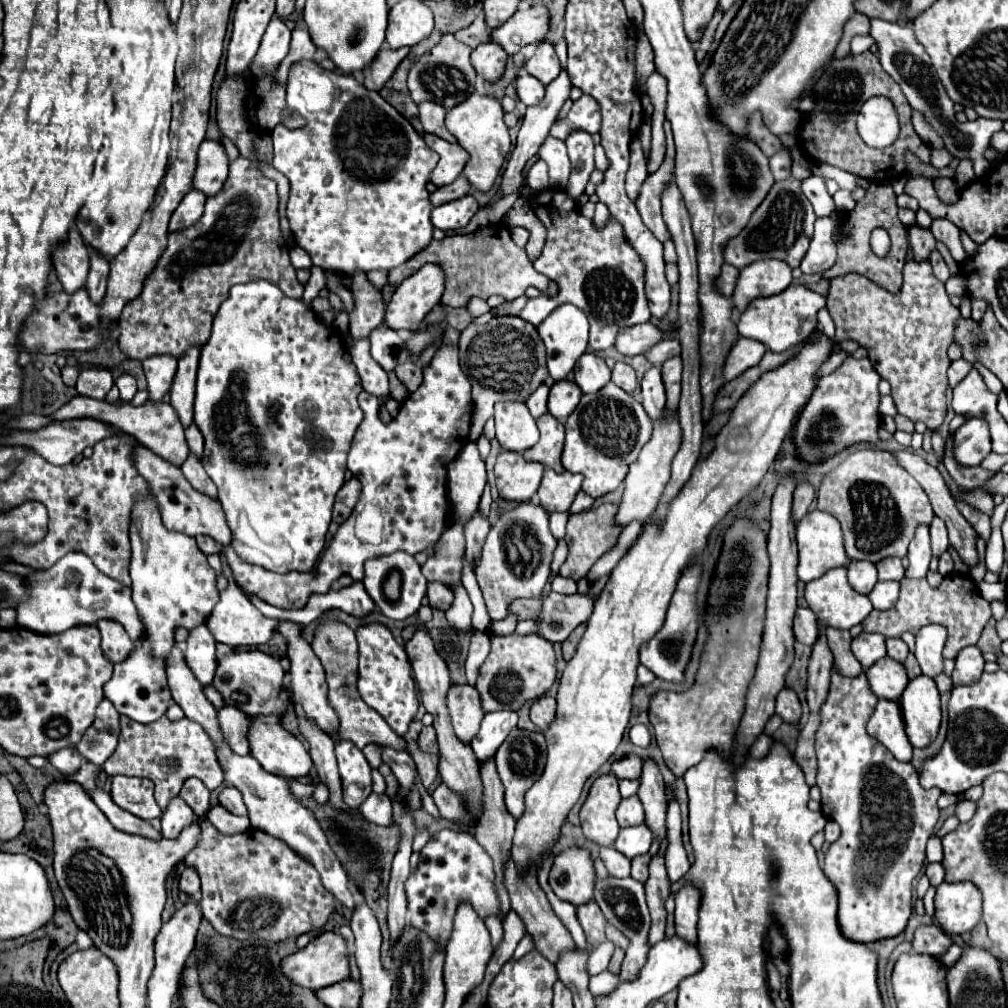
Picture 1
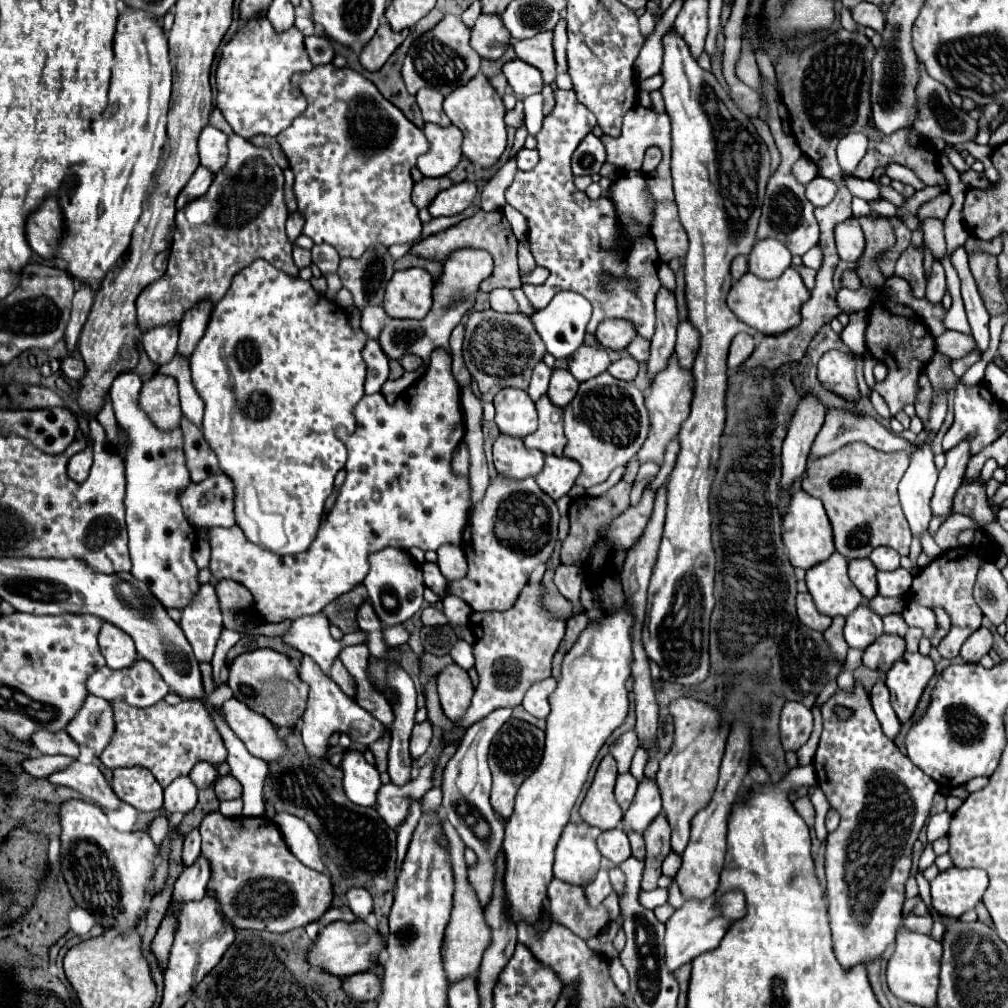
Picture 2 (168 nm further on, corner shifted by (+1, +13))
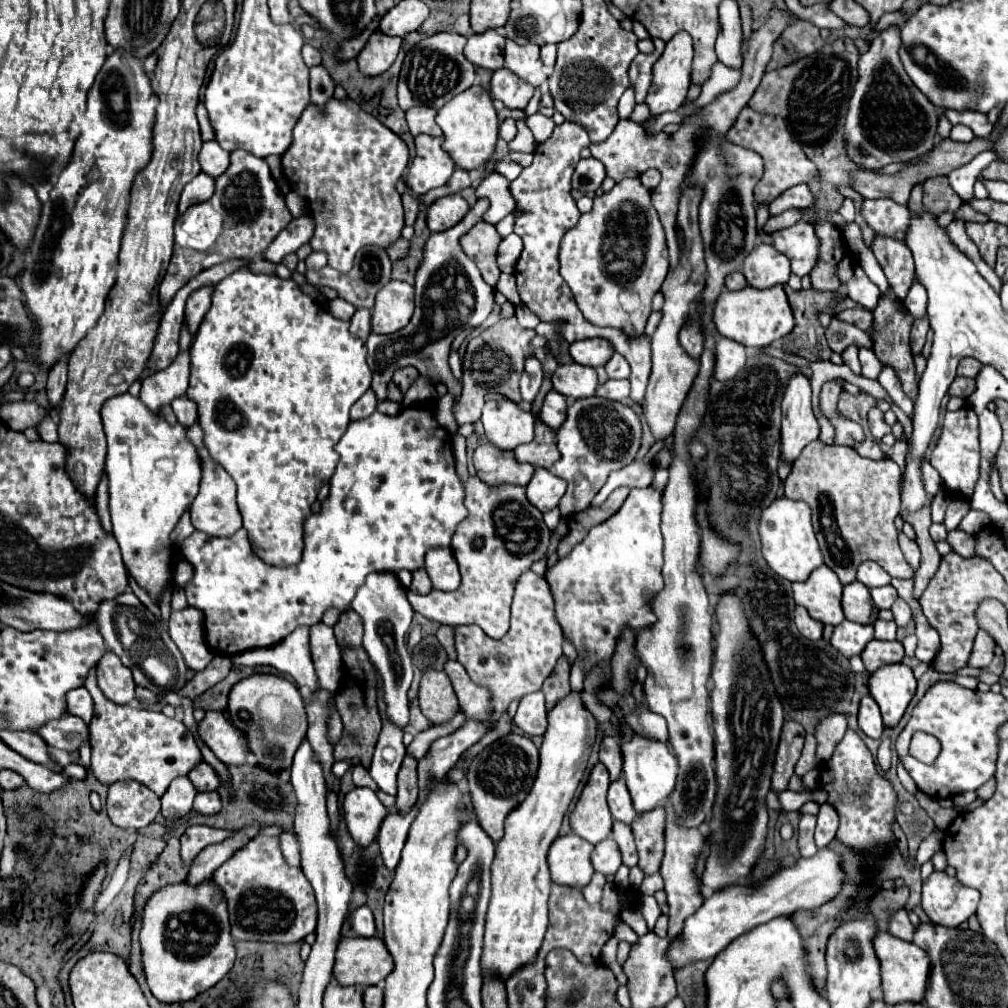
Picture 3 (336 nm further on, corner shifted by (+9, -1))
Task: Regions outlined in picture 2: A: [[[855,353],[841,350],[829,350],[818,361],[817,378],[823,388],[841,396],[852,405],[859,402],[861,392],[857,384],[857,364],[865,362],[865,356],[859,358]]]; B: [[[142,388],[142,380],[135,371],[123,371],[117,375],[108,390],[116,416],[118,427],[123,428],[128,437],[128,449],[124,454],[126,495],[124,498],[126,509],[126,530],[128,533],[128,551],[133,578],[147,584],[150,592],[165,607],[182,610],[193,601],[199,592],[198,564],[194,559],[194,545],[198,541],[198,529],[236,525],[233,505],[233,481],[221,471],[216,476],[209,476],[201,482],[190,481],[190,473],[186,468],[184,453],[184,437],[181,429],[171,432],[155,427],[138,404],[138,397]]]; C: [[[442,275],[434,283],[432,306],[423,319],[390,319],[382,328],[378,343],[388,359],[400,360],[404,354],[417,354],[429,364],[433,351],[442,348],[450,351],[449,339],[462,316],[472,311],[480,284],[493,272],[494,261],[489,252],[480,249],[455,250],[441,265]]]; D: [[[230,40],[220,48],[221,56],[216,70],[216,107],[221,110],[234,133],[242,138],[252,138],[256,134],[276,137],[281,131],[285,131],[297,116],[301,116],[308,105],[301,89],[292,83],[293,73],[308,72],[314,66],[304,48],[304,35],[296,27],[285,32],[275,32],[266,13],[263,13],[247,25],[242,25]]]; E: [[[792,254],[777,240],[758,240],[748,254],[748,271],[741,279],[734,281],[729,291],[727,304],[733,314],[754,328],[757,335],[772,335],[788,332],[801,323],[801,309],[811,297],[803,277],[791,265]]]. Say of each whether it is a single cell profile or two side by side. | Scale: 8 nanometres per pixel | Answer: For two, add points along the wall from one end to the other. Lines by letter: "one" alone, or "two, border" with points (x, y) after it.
A: one
B: two, border (190, 481), (176, 494), (176, 499), (184, 517), (197, 529)
C: one
D: one
E: two, border (791, 267), (789, 266), (774, 279), (763, 279), (750, 273), (748, 270)

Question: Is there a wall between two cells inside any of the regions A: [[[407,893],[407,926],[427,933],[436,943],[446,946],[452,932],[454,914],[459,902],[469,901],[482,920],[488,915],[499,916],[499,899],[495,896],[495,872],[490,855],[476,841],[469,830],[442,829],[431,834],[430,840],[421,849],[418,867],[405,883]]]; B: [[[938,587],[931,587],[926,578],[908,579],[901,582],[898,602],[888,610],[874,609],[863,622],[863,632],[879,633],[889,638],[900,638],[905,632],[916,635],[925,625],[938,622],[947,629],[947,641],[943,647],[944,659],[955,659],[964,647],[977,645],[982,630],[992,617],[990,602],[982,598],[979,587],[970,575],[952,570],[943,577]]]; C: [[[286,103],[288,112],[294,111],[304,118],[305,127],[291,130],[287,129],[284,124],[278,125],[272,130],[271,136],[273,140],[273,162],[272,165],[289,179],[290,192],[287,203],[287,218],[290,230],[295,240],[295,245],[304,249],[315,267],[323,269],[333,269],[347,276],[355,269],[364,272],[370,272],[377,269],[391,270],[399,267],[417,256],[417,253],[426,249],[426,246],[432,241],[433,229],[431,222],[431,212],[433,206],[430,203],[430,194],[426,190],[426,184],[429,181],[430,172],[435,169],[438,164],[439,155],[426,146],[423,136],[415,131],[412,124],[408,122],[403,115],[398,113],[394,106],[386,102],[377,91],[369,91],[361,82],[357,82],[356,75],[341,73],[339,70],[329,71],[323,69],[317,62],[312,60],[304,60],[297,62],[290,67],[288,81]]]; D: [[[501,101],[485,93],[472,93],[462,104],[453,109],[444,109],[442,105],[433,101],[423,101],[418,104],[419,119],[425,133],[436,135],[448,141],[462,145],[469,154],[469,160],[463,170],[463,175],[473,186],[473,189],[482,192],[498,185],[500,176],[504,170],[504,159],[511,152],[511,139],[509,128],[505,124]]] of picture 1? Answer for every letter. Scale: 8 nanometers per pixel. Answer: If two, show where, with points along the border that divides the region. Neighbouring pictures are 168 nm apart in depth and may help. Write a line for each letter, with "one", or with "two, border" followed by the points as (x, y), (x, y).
A: one
B: one
C: one
D: two, border (447, 110), (444, 116), (444, 126), (457, 141)

